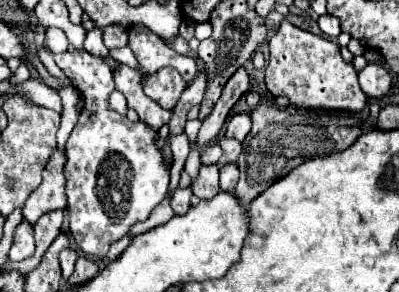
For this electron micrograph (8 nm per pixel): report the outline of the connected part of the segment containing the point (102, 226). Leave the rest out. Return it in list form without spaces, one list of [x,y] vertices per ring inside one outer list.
[[[74,50],[56,54],[54,60],[86,98],[80,120],[66,144],[68,162],[64,166],[64,176],[70,234],[86,254],[98,258],[102,270],[108,262],[106,252],[110,244],[128,234],[132,224],[146,220],[166,198],[172,162],[166,160],[156,146],[158,130],[152,130],[140,120],[130,122],[126,116],[106,106],[106,98],[114,90],[114,80],[112,70],[100,56],[92,56],[86,50]]]

